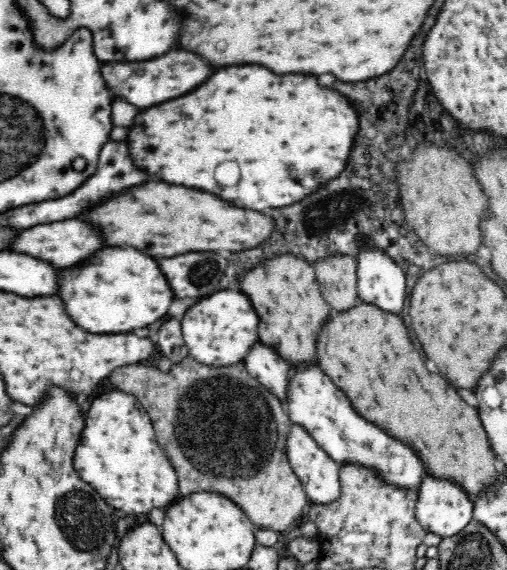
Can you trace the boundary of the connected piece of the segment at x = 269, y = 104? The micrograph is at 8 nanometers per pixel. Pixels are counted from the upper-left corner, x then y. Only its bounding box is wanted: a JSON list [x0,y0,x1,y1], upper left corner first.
[128,66,360,210]

